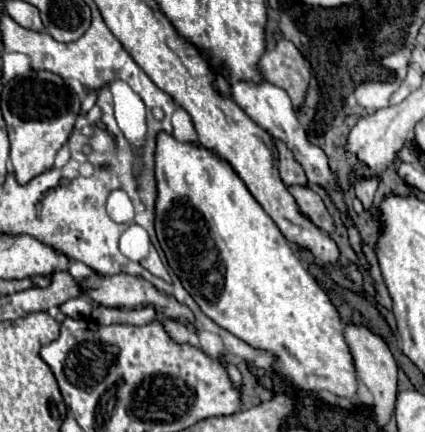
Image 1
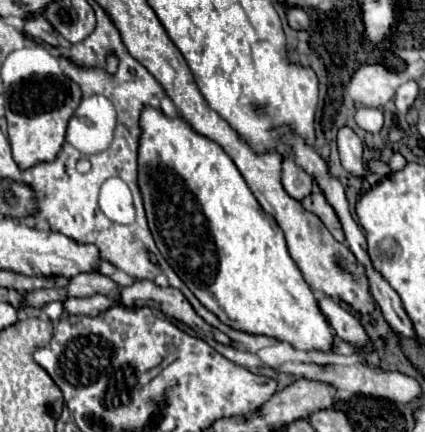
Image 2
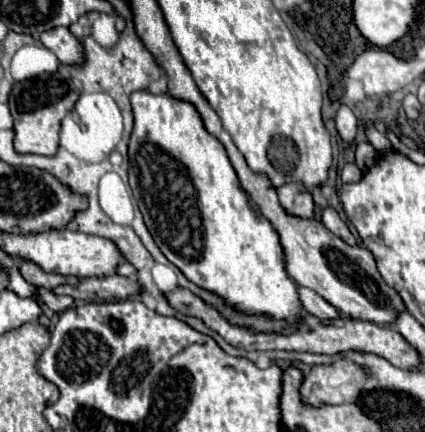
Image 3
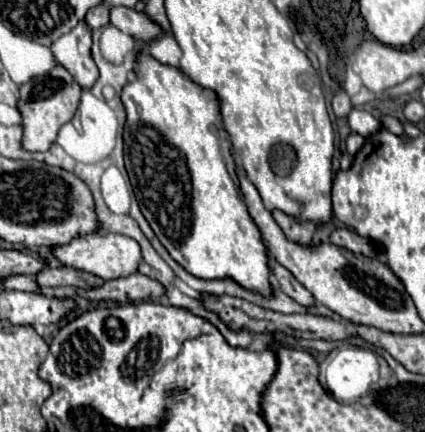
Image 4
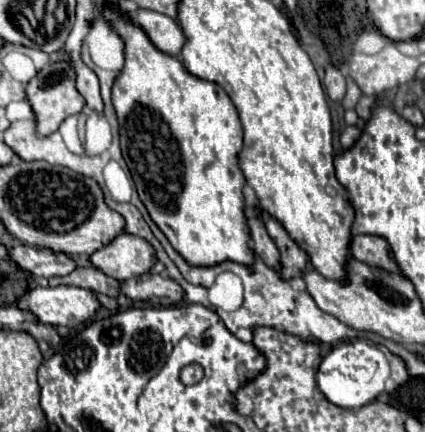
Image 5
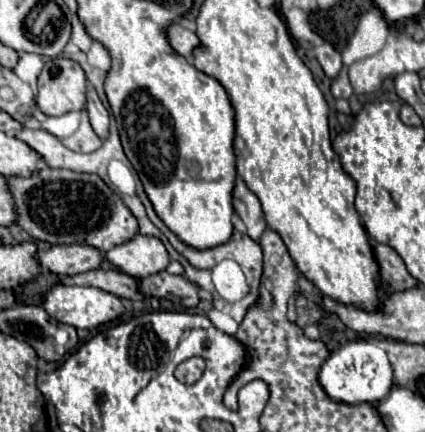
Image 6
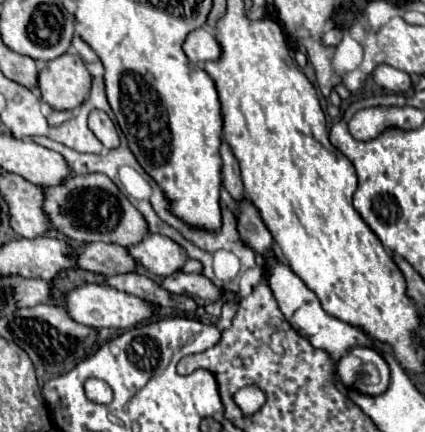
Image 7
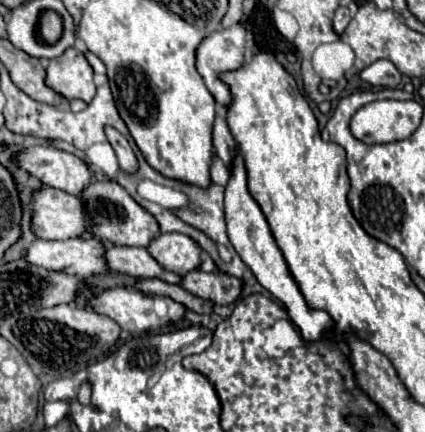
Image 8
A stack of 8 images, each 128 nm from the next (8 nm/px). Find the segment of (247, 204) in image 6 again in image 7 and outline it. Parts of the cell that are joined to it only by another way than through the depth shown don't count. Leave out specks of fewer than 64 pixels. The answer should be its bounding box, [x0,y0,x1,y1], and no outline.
[220,142,244,200]

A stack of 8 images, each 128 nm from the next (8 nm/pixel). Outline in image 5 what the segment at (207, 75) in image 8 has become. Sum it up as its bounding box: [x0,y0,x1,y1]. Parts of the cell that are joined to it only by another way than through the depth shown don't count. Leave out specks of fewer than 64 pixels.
[128,8,186,56]

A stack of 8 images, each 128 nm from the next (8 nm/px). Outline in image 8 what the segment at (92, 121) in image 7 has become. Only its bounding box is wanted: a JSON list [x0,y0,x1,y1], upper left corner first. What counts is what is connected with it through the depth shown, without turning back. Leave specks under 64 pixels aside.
[104,128,138,174]

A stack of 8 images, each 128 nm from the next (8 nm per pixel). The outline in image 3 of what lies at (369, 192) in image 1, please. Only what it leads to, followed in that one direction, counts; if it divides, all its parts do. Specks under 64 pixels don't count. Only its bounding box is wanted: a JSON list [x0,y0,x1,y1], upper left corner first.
[336,104,358,144]

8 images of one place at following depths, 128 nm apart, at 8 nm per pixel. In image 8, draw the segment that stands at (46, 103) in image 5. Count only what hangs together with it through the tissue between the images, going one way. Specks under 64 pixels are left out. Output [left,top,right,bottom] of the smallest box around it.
[46,48,96,102]

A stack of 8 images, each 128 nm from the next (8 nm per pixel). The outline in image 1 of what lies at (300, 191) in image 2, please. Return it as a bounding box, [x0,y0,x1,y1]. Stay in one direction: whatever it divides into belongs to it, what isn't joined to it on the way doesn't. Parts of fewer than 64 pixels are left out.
[276,140,308,186]

